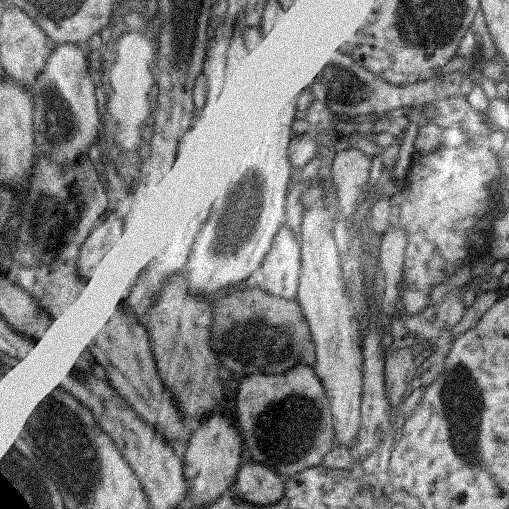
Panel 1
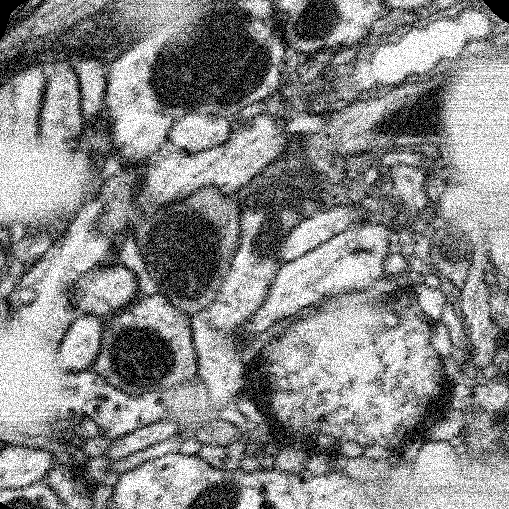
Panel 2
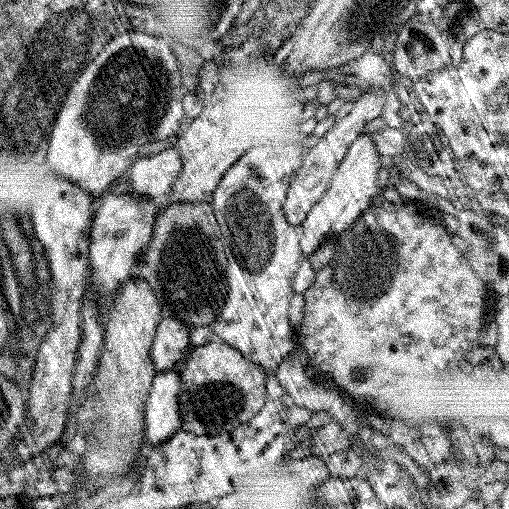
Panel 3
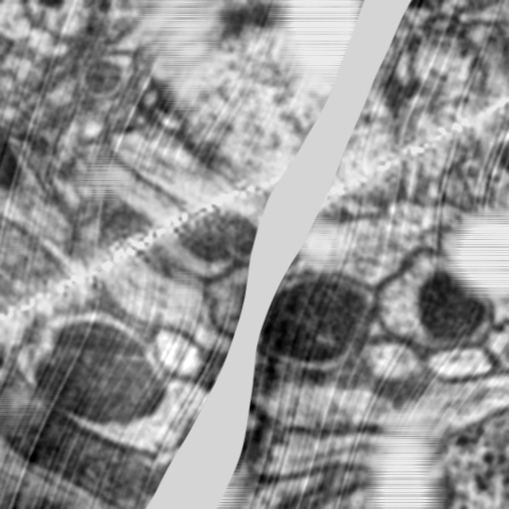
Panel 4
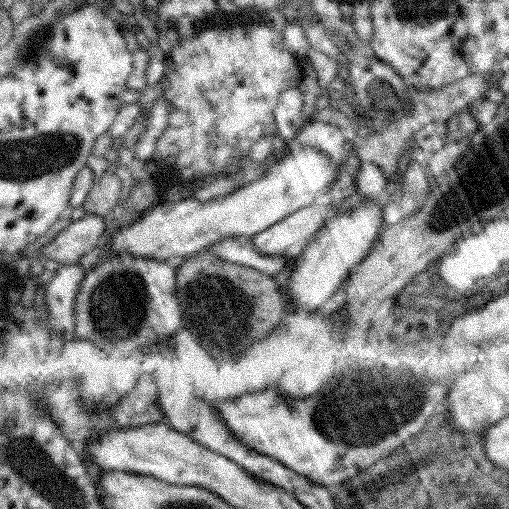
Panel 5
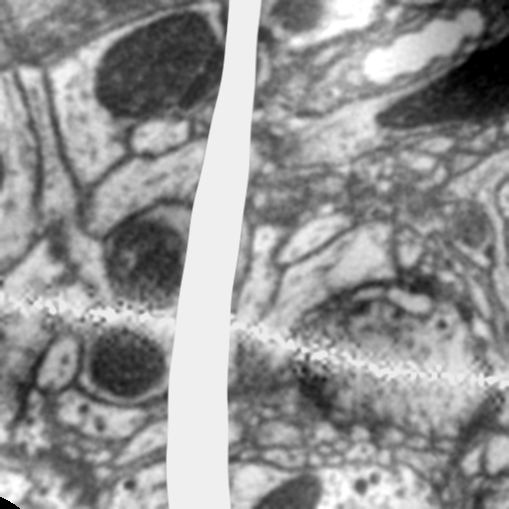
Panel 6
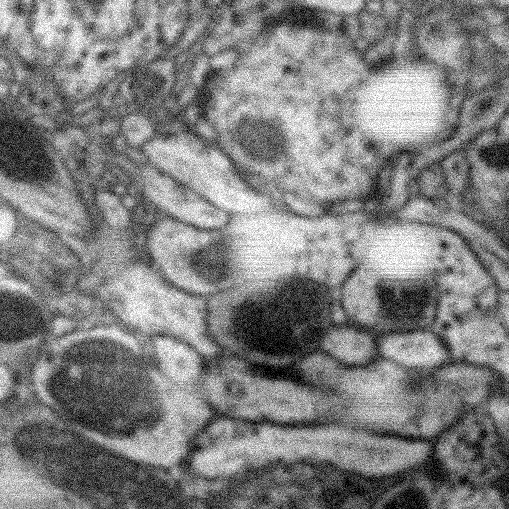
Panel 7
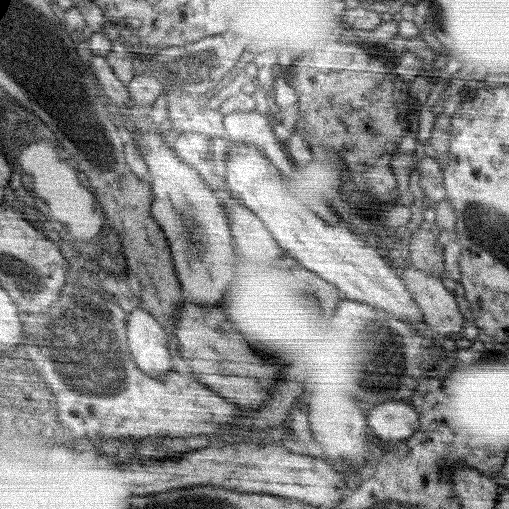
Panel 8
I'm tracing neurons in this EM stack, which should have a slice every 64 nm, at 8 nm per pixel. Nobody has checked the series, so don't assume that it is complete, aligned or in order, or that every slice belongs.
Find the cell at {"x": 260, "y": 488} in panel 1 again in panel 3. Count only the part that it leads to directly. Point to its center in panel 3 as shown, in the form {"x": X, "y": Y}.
{"x": 161, "y": 420}

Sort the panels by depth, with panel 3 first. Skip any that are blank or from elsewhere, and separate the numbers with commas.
3, 7, 4, 2, 6, 5, 8, 1

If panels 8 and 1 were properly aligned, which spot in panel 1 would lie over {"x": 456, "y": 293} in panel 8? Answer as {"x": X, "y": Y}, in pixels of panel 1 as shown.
{"x": 393, "y": 428}

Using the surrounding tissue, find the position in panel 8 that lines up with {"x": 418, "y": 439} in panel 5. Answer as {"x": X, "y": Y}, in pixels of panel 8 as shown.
{"x": 23, "y": 365}

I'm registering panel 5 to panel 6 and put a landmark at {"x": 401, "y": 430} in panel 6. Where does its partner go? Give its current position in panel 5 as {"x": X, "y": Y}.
{"x": 159, "y": 88}

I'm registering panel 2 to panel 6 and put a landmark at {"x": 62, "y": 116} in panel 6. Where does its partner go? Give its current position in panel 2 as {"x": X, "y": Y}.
{"x": 110, "y": 107}

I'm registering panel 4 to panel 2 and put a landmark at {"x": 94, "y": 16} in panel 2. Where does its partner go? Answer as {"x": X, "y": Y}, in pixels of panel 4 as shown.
{"x": 117, "y": 497}

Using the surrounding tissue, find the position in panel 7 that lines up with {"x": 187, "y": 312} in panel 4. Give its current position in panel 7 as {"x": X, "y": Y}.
{"x": 187, "y": 322}

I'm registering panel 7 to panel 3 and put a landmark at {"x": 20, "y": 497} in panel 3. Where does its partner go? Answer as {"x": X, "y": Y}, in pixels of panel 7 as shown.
{"x": 500, "y": 486}

